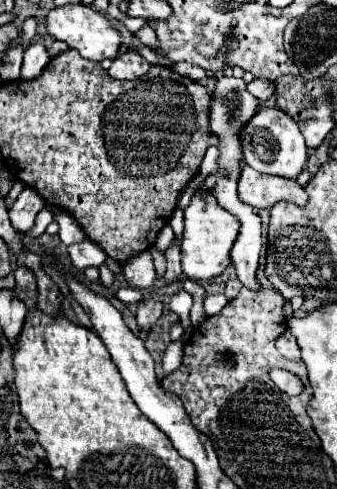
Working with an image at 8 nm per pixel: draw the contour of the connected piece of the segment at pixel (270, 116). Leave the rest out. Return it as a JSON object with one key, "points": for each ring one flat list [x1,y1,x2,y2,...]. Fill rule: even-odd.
{"points":[[261,107,257,115,249,121,249,125,243,129,241,145,243,145,245,163,259,173,297,179,297,175,305,169,305,163,307,163,305,139,301,137,297,123,291,117,285,117,281,109]]}

